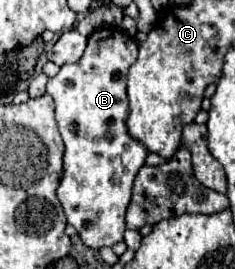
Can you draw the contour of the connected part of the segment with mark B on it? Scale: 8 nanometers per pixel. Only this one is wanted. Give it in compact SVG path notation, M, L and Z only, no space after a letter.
M101 28L89 36L85 54L75 64L63 64L59 74L49 78L47 94L55 100L57 106L57 124L59 134L65 142L63 154L63 176L57 188L57 198L65 210L67 222L77 230L83 244L89 248L113 246L115 242L123 240L125 232L125 210L131 198L133 180L139 168L149 154L147 148L133 140L127 132L125 118L127 118L127 72L137 60L137 42L127 36L121 28Z

